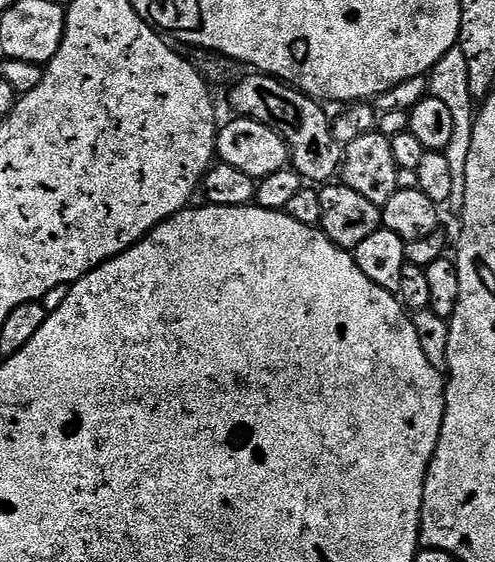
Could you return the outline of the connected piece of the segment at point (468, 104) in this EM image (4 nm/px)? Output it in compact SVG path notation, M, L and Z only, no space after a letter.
M455 45L429 71L430 97L442 100L453 115L453 140L449 140L449 148L443 151L445 160L449 160L449 168L453 172L453 193L449 200L439 208L439 230L446 236L448 243L454 244L461 240L461 224L465 212L465 163L469 160L469 144L473 142L473 124L477 113L476 99L469 92L469 67L465 61L465 52Z

